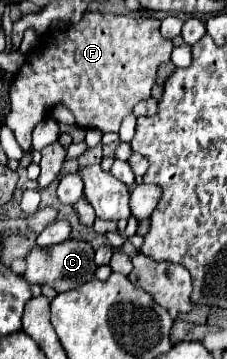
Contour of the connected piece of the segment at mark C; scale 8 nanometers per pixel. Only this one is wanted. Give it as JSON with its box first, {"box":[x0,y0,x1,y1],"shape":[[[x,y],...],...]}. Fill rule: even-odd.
{"box":[24,239,96,293],"shape":[[[66,239],[58,245],[48,245],[48,247],[34,247],[28,257],[26,257],[26,273],[24,279],[28,283],[38,283],[38,285],[50,285],[58,293],[70,291],[94,277],[96,263],[94,263],[94,249],[86,241],[78,239]]]}

